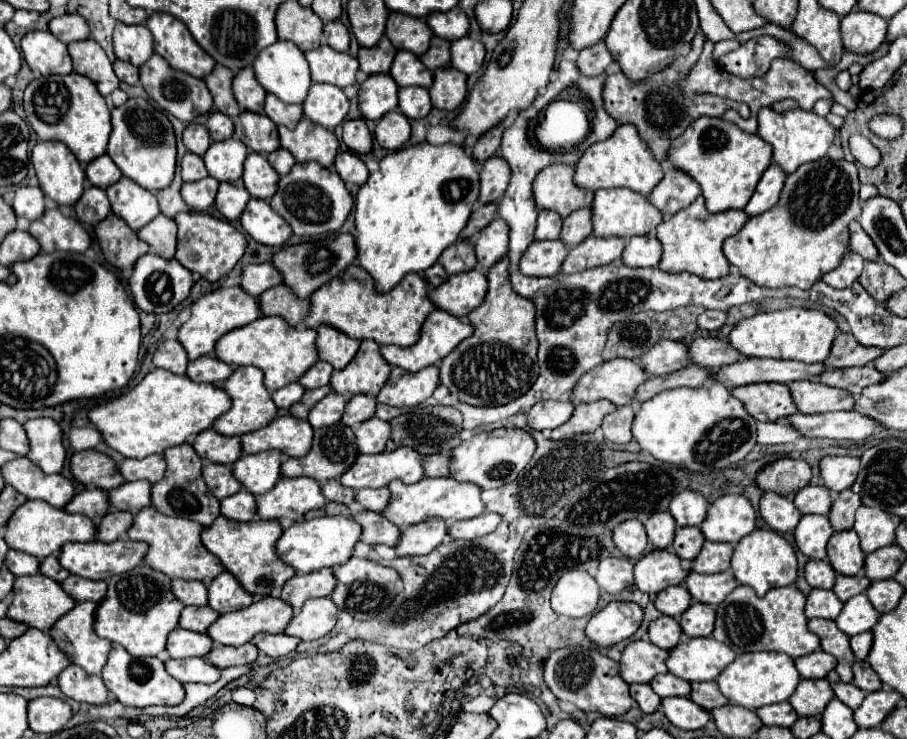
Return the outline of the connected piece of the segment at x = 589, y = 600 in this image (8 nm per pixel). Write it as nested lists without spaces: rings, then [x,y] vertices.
[[[567,571],[553,587],[551,607],[557,615],[585,617],[597,607],[599,585],[587,571]]]

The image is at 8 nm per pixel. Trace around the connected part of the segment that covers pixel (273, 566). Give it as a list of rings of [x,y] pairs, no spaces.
[[[215,519],[211,527],[203,527],[201,541],[207,547],[209,553],[213,553],[229,571],[239,579],[239,583],[245,587],[251,595],[267,597],[275,589],[281,589],[285,581],[289,581],[295,571],[293,567],[281,563],[279,555],[275,553],[275,541],[281,537],[283,529],[279,521],[251,521],[251,523],[231,523],[229,519]]]

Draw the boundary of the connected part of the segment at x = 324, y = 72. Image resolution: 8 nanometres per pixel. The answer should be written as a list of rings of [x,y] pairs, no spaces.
[[[321,45],[313,51],[307,51],[305,57],[309,61],[313,81],[331,83],[341,89],[355,83],[359,63],[349,53],[339,53],[329,45]]]

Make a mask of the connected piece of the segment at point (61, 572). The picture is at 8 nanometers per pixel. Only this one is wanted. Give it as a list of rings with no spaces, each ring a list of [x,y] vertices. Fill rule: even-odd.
[[[45,557],[45,559],[41,561],[39,573],[45,575],[45,577],[51,577],[51,579],[57,581],[57,583],[63,583],[63,581],[69,577],[69,571],[65,571],[65,569],[59,565],[59,559],[57,559],[57,557]]]

